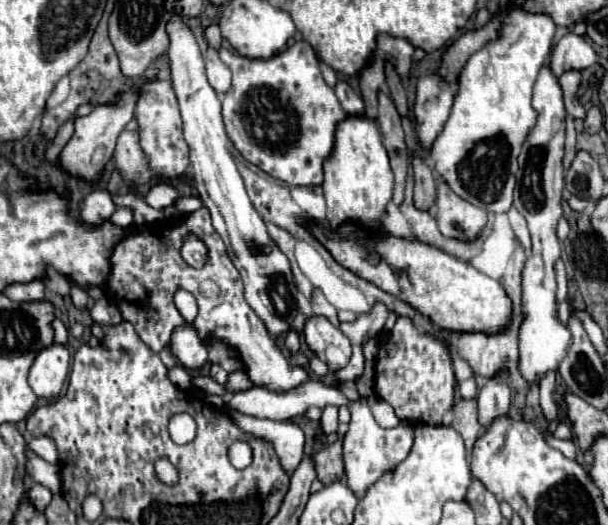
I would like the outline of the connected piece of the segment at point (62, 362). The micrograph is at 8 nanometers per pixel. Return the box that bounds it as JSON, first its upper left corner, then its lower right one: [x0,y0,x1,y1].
[28,343,70,399]

